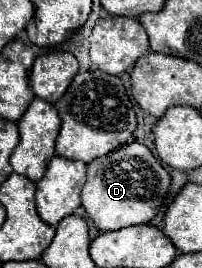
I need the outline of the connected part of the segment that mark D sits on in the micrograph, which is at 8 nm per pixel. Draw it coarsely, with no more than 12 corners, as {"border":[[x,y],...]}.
{"border":[[132,142],[88,164],[100,232],[148,224],[170,174]]}

